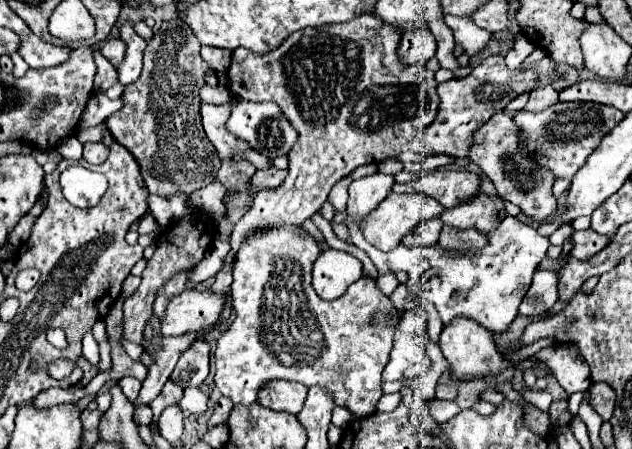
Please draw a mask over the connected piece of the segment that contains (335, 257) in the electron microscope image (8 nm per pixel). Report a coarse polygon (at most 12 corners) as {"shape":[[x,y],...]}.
{"shape":[[336,249],[318,255],[312,287],[338,299],[362,277],[362,263]]}

